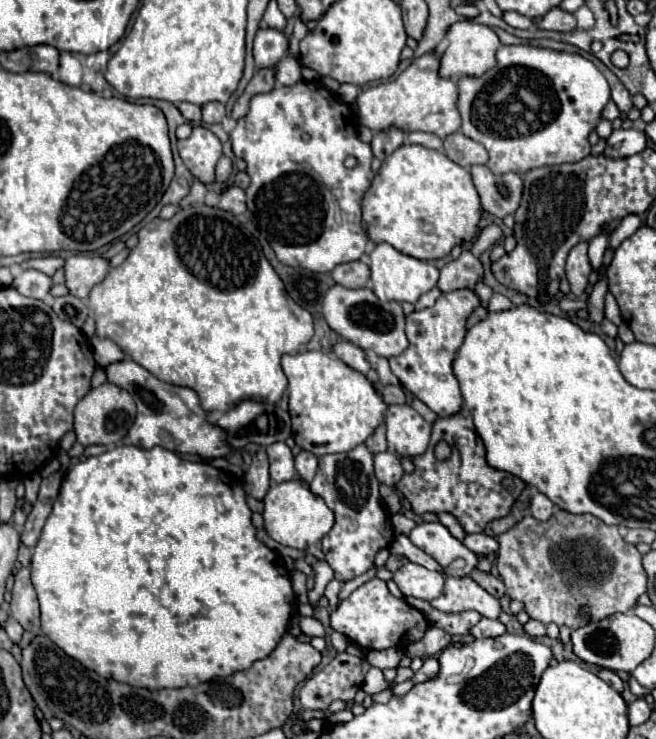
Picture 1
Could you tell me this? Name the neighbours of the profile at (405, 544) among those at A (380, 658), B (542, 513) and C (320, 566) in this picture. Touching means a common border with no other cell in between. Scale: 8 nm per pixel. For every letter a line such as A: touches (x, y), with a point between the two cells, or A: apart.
A: apart
B: apart
C: apart

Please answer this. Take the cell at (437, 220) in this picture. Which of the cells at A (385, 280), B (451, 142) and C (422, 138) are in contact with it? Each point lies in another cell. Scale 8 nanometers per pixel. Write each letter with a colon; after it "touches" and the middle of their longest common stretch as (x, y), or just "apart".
A: touches (403, 253)
B: touches (454, 161)
C: touches (423, 145)

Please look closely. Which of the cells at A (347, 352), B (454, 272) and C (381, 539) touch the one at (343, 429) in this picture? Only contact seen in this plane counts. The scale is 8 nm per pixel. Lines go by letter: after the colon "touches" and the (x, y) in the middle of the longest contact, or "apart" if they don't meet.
A: touches (349, 365)
B: apart
C: touches (343, 451)

